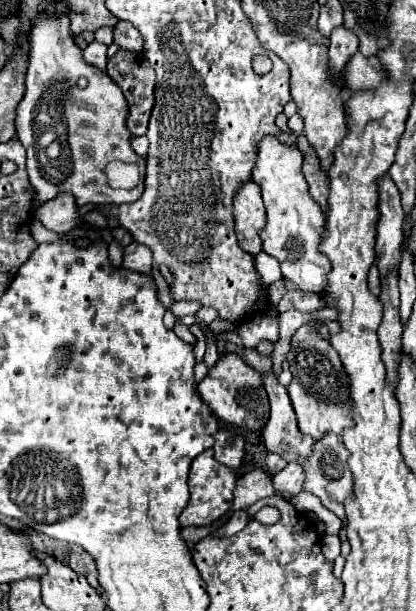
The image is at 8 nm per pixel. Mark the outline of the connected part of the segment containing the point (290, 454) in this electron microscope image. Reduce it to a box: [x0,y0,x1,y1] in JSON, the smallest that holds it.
[262,373,314,463]

